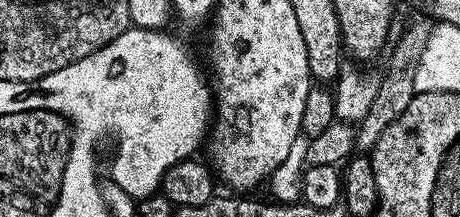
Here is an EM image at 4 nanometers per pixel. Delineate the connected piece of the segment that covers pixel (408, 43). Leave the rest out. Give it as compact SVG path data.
M428 18L417 19L401 36L397 39L397 44L393 48L390 46L389 60L385 63L385 72L377 79L375 97L371 101L371 109L361 118L360 123L355 127L355 147L358 152L372 152L374 145L379 141L379 137L411 105L411 101L419 93L415 89L415 69L419 69L419 57L423 57L423 49L427 49L427 37L431 30L431 23Z

